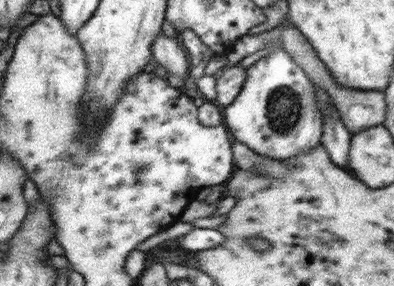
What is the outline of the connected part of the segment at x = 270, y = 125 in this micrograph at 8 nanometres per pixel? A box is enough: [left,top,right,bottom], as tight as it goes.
[224,45,323,160]

